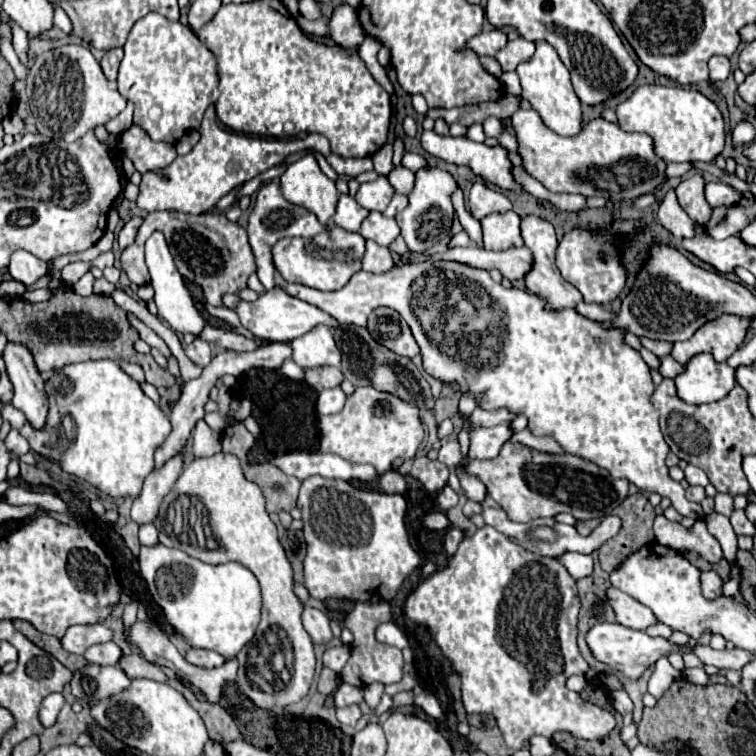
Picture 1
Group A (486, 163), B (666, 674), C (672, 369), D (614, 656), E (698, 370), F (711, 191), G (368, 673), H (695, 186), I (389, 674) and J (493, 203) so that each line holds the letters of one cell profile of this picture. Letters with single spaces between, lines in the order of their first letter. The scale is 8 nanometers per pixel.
A
B
C
D
E
F
G I
H
J

